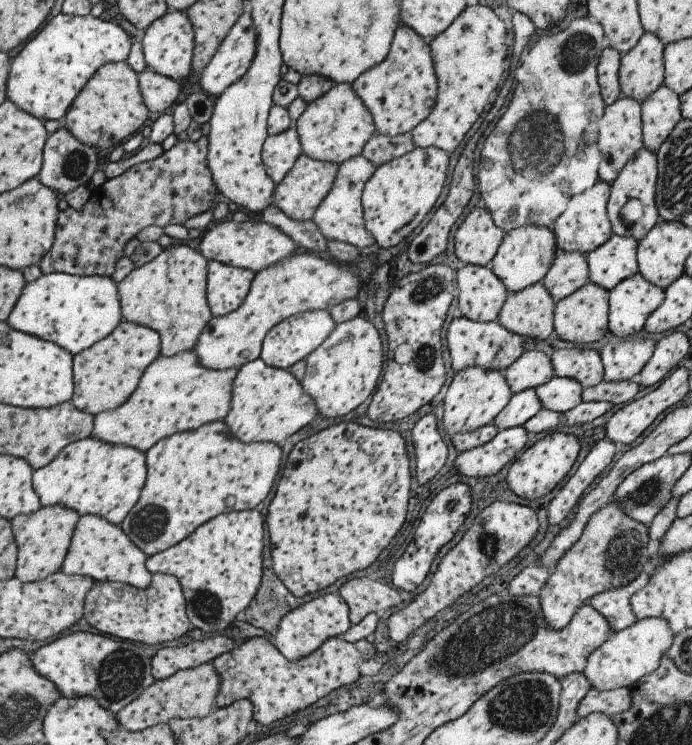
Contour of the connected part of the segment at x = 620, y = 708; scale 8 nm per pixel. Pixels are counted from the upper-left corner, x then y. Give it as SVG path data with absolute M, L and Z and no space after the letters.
M620 687L609 691L591 688L580 701L577 710L577 720L588 713L603 712L613 717L616 713L627 711L632 706L631 690Z

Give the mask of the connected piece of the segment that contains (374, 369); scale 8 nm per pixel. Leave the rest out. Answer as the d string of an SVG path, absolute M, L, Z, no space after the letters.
M362 315L338 323L332 333L314 352L305 358L305 376L301 380L304 390L313 398L317 411L324 418L342 418L354 408L358 408L378 386L380 374L382 374L382 364L384 364L384 348L378 330L366 320Z

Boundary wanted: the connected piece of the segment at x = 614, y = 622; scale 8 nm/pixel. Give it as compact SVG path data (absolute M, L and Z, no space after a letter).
M648 571L642 572L631 583L595 594L589 601L597 611L604 615L615 633L637 621L630 597L648 584L649 577Z

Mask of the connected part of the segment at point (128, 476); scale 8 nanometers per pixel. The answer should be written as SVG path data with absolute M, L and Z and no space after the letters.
M90 436L66 445L56 458L33 471L32 480L42 507L60 504L81 516L103 516L108 522L120 526L138 502L146 477L145 453Z

